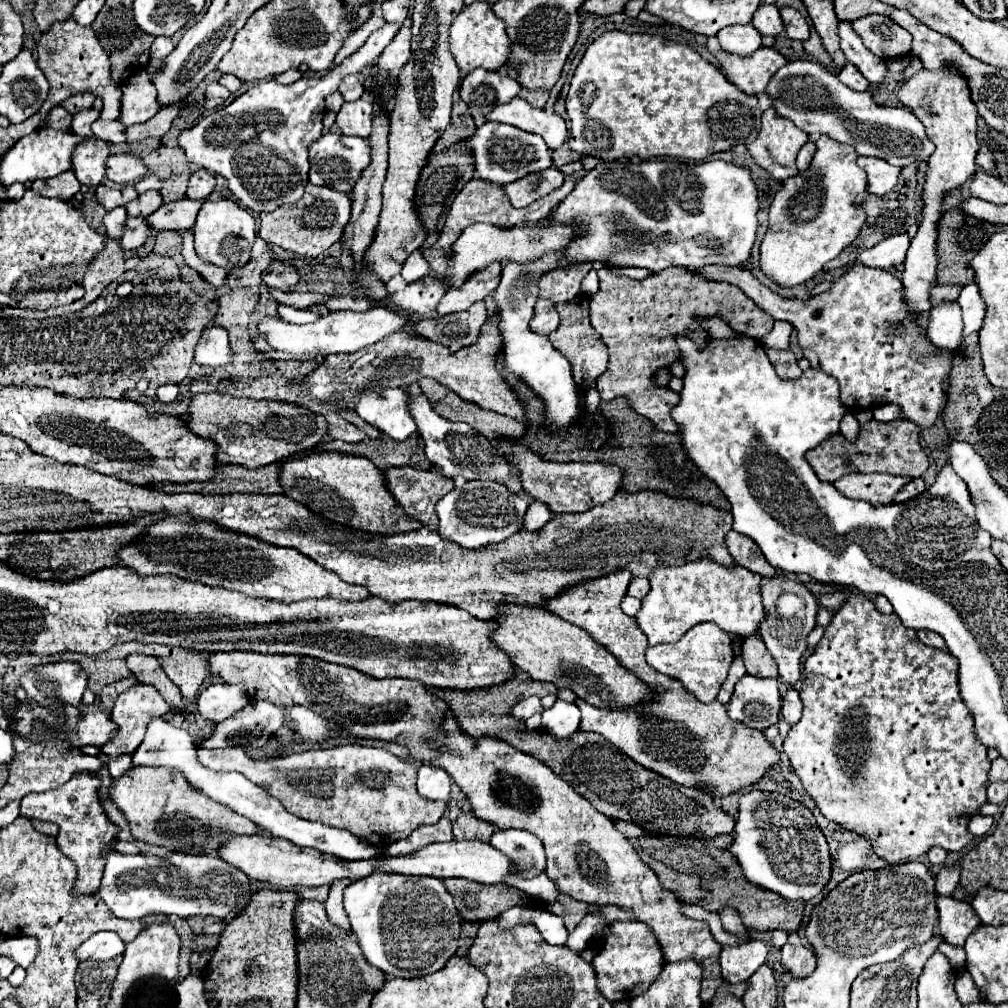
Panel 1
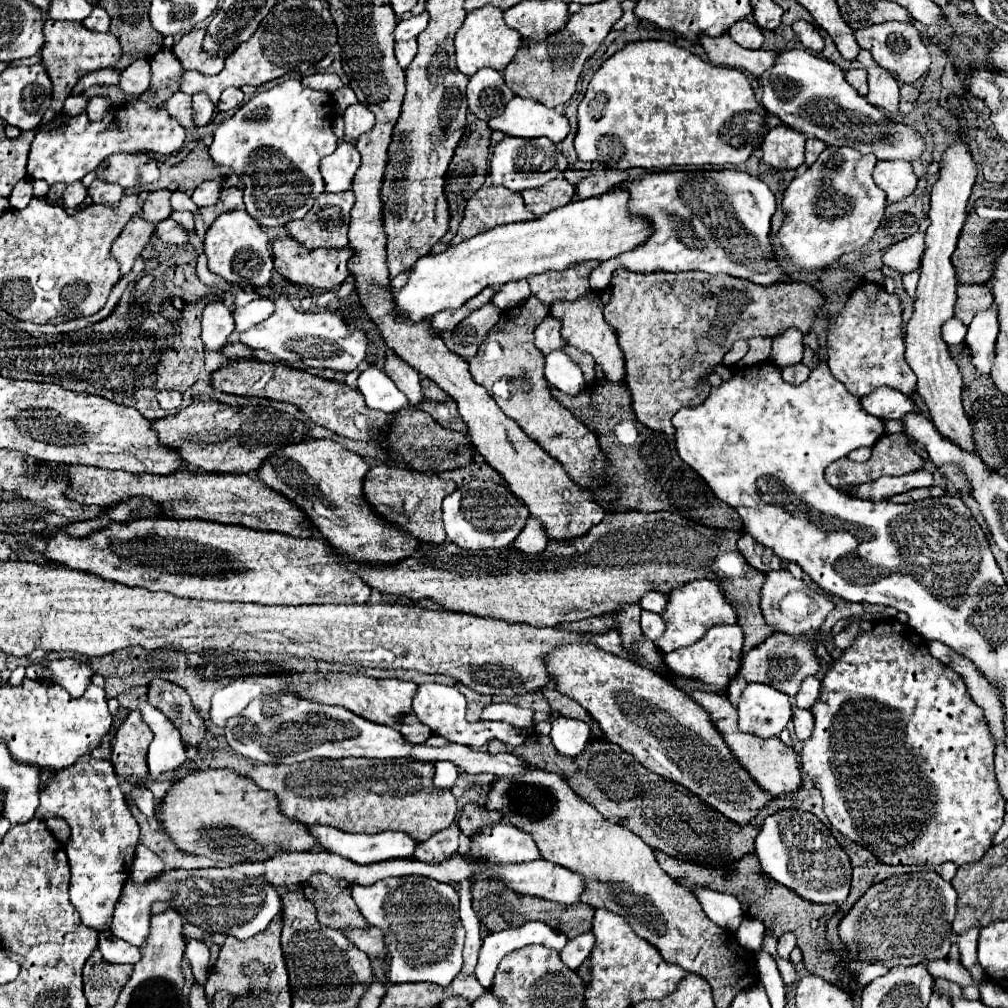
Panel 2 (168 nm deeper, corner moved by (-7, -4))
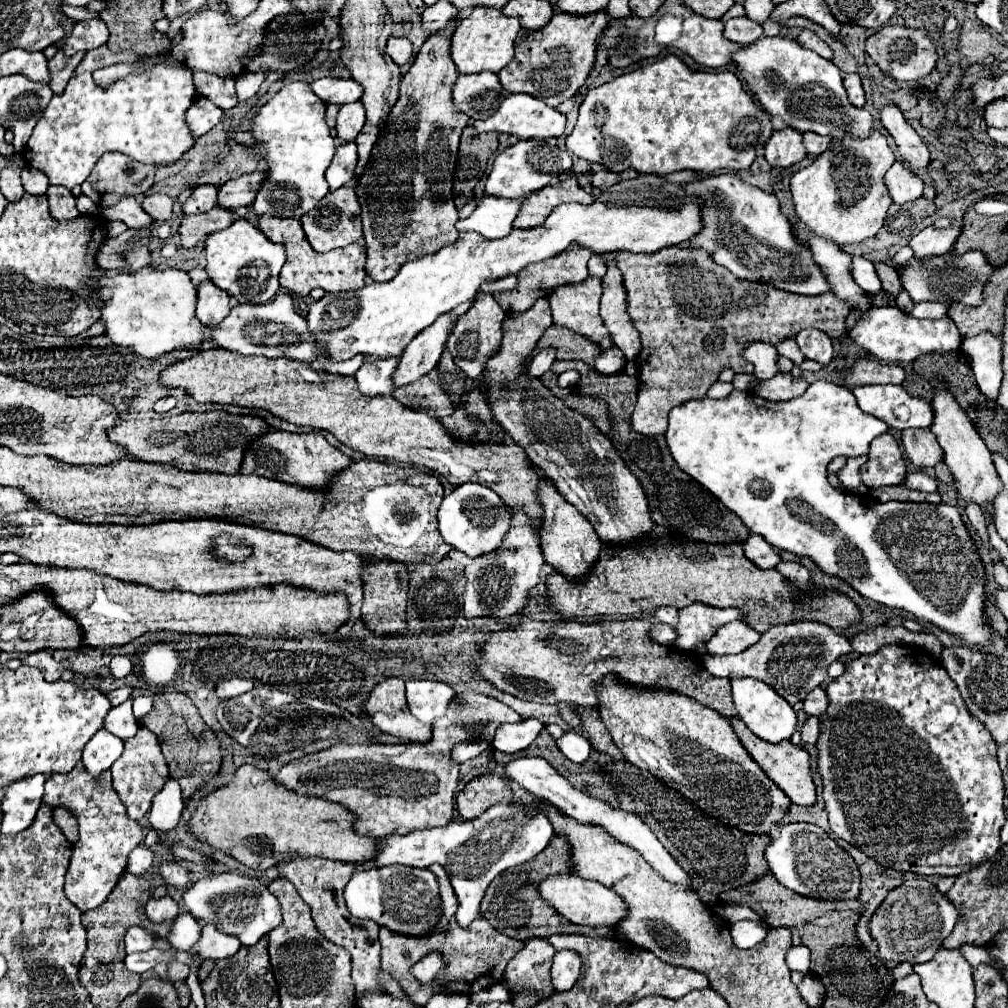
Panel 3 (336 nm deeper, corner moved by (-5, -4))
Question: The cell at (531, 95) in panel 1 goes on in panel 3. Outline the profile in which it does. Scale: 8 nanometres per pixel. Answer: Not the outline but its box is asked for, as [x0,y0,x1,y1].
[499,11,607,107]

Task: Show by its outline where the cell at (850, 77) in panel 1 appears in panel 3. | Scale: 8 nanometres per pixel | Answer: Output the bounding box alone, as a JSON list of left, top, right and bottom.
[843,75,865,107]

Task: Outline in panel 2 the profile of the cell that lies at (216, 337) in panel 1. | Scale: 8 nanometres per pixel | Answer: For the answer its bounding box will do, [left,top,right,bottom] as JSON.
[201,303,233,351]

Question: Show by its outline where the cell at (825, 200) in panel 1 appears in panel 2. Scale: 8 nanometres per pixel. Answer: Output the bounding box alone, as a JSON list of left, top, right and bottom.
[777,147,885,271]

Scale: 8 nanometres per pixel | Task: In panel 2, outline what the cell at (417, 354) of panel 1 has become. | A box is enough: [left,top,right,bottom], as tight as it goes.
[467,295,615,509]

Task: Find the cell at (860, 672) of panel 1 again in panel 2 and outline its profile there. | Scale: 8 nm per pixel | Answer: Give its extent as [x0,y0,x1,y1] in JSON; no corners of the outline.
[799,619,1005,867]

